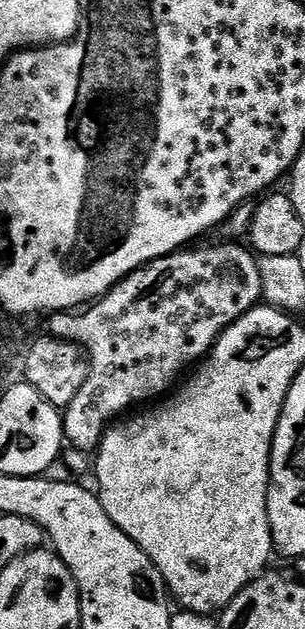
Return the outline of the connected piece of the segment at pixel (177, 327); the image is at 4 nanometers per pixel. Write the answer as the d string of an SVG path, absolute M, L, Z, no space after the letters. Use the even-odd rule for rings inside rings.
M223 244L227 245L203 245L200 249L195 249L196 247L184 247L177 253L171 253L168 257L162 257L161 259L151 262L150 265L142 265L141 268L134 269L131 274L117 282L110 291L103 294L103 296L98 298L98 300L96 300L90 307L84 308L82 311L76 313L64 311L62 313L50 314L50 336L57 337L60 341L74 341L76 345L82 348L87 359L87 378L81 383L81 389L77 391L73 403L69 403L66 409L62 410L63 436L66 444L70 446L70 448L72 445L73 448L80 449L83 453L88 453L88 455L94 454L99 448L99 440L103 437L109 423L122 418L124 414L134 410L136 407L146 406L148 403L162 398L164 394L166 394L168 390L170 390L172 386L174 386L176 382L178 382L180 378L182 378L184 374L196 364L196 362L206 356L208 350L214 347L216 339L223 334L224 330L228 329L237 319L241 319L241 315L245 315L250 309L253 309L256 305L260 304L263 288L261 287L261 275L259 274L258 260L256 260L246 248L243 250L242 247L239 246L242 244Z

